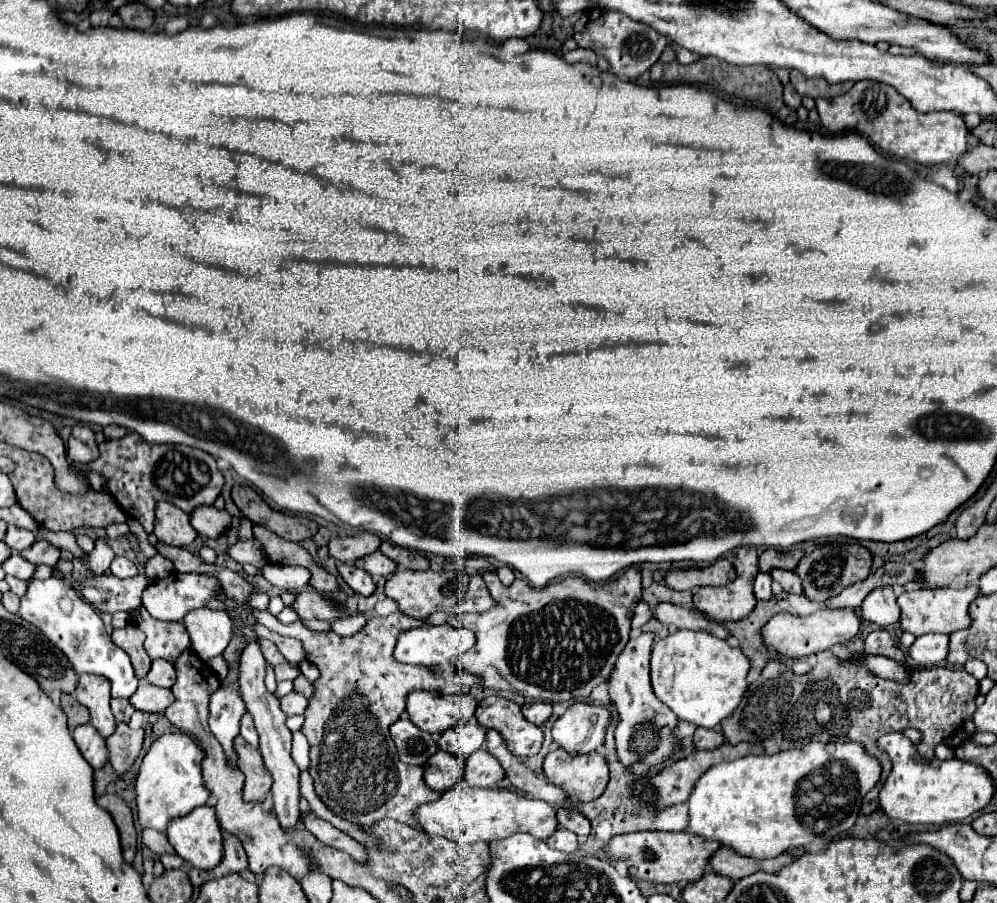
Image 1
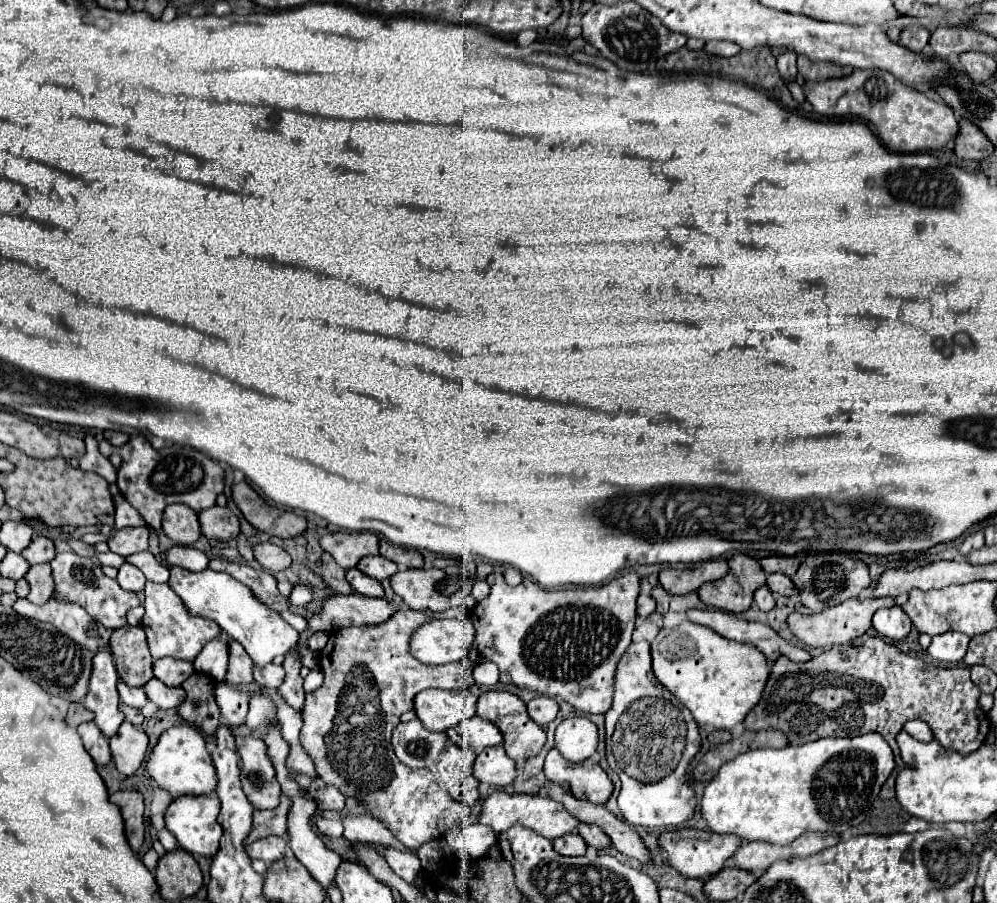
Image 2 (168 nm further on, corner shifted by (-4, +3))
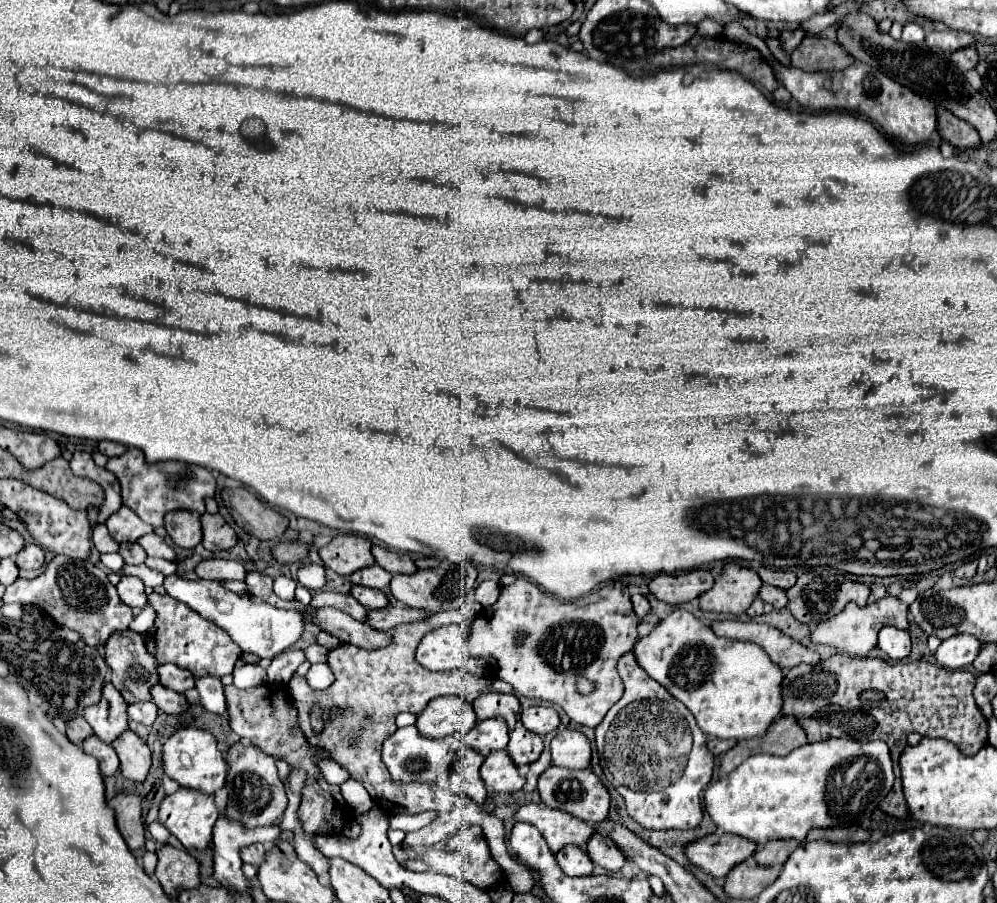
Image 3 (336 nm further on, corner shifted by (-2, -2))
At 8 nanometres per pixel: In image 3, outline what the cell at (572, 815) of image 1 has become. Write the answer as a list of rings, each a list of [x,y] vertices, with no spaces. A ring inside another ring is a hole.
[[[593,834],[593,838],[587,842],[587,854],[595,864],[605,868],[607,872],[619,872],[627,862],[619,846],[615,846],[611,838],[605,838],[601,834]]]

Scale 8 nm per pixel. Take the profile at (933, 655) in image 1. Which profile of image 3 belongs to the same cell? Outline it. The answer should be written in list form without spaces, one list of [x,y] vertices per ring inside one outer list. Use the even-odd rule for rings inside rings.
[[[955,634],[941,642],[941,646],[935,652],[935,658],[945,668],[963,668],[969,666],[981,650],[979,638],[971,634]]]

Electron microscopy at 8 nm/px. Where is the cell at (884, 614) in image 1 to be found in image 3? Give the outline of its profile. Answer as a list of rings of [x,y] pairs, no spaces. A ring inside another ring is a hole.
[[[887,626],[879,632],[879,648],[893,660],[907,658],[911,652],[911,638],[907,632]]]

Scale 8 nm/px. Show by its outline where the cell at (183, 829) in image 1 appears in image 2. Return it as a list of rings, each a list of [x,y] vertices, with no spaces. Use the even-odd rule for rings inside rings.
[[[201,795],[201,797],[181,797],[175,799],[167,811],[165,811],[165,823],[167,829],[175,835],[179,847],[189,851],[191,855],[201,855],[207,859],[213,859],[219,849],[221,841],[221,825],[217,823],[219,815],[219,801],[215,795]]]

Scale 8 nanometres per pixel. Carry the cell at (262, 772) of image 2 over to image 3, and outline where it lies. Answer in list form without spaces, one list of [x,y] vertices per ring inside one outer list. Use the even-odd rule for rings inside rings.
[[[235,744],[227,752],[227,762],[229,762],[229,774],[227,774],[229,802],[225,814],[237,822],[243,822],[243,826],[247,828],[273,826],[275,822],[279,822],[279,818],[287,808],[287,794],[277,774],[275,758],[263,754],[257,746]]]

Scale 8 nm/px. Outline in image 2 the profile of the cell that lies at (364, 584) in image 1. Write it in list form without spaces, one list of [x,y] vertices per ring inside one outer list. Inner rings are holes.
[[[357,567],[349,569],[347,571],[347,581],[351,583],[351,587],[361,593],[361,595],[367,595],[367,597],[383,597],[383,587],[377,579],[361,573]]]

